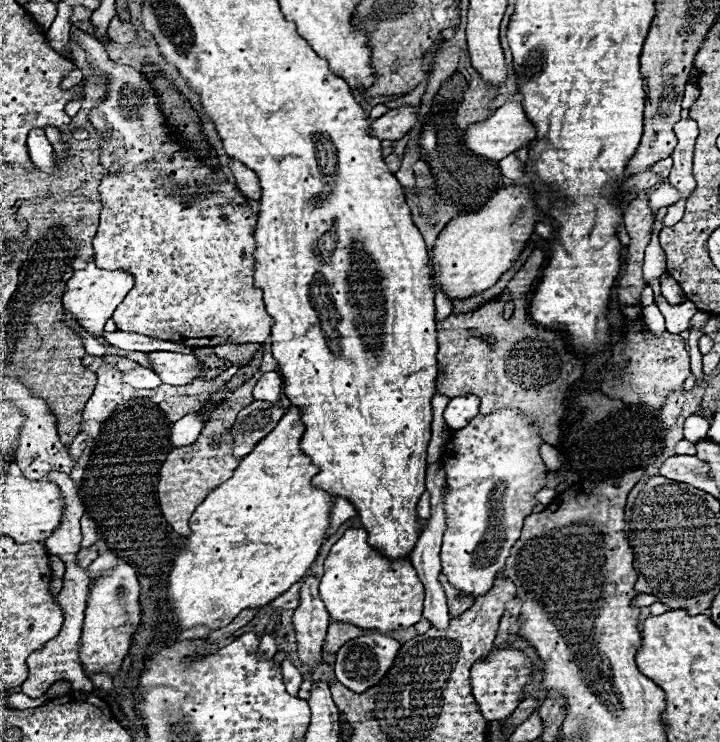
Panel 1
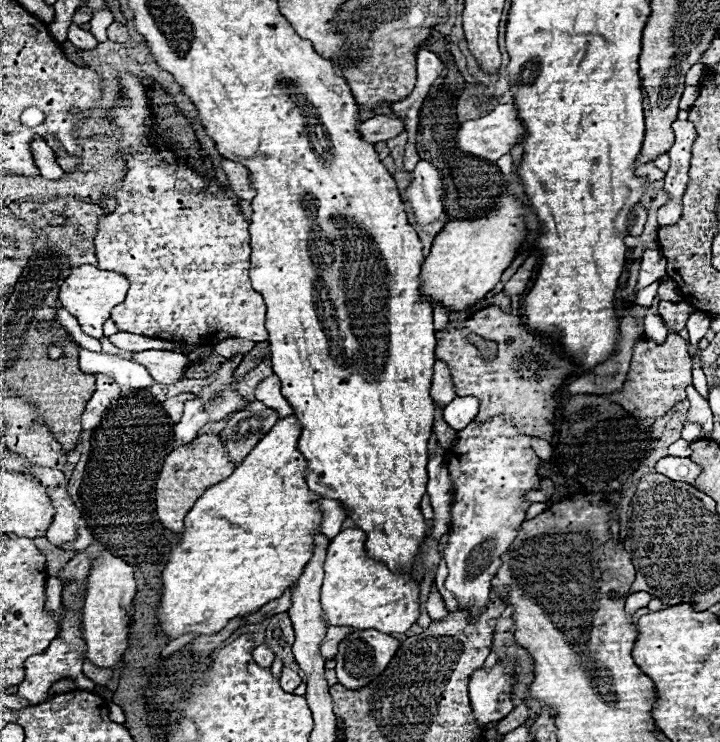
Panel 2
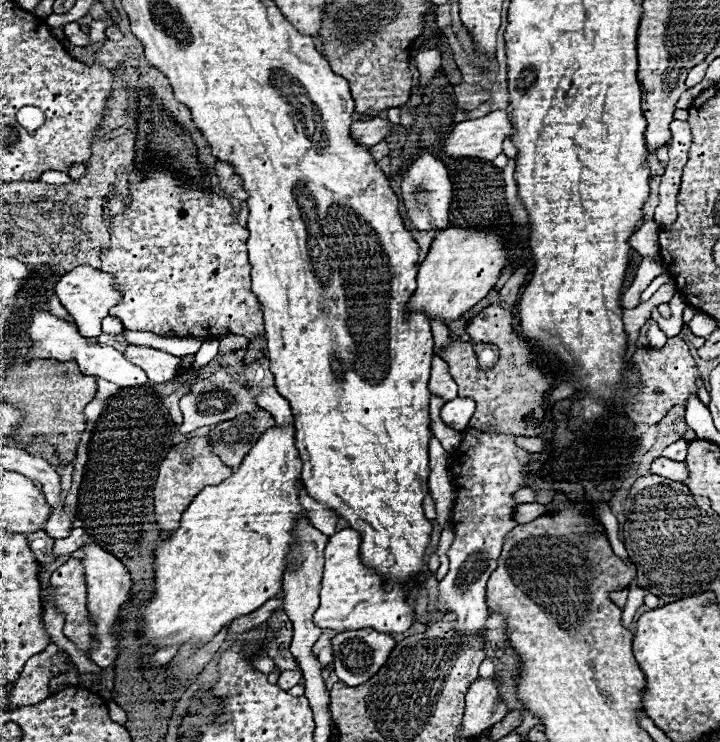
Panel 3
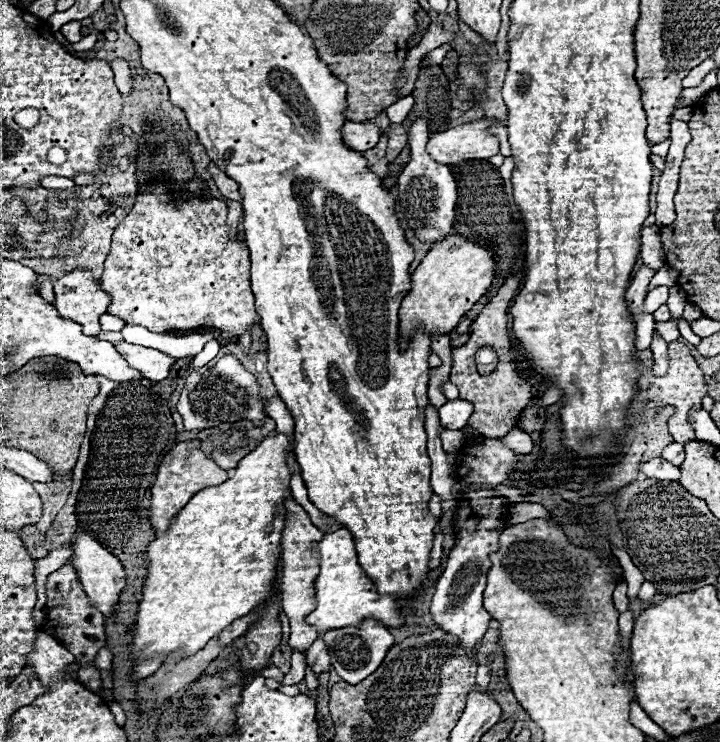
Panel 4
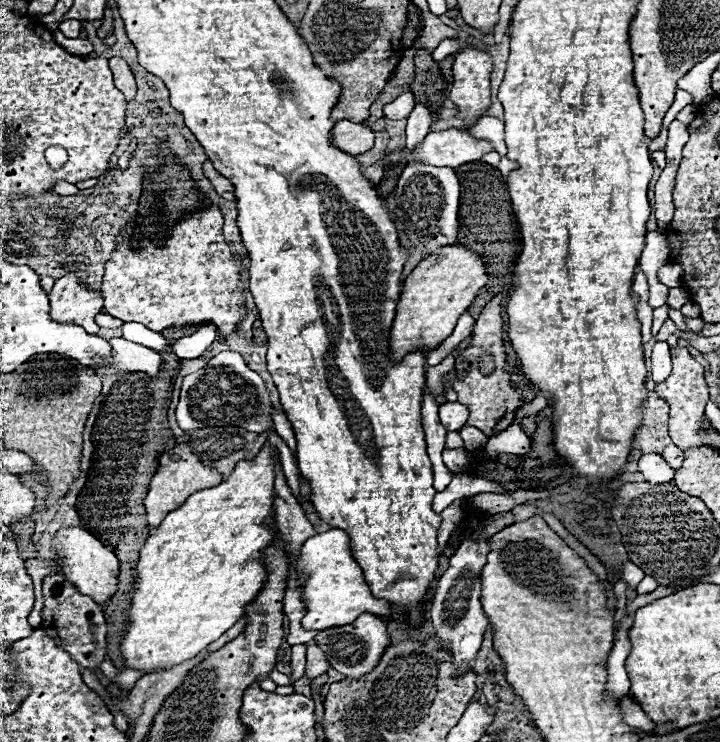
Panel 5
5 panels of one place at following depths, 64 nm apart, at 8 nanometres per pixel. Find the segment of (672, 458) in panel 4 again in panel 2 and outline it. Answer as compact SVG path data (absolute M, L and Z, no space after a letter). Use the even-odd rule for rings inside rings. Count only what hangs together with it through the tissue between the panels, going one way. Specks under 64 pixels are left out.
M686 440L674 442L674 444L668 448L668 454L670 454L670 456L688 456L688 454L692 454L690 442L686 442Z

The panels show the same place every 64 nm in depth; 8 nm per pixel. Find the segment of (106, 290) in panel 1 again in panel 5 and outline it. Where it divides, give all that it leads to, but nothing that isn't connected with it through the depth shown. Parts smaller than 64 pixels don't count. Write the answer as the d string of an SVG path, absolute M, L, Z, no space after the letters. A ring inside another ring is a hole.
M66 274L56 280L50 298L50 316L56 322L72 322L88 334L96 334L100 326L94 322L104 308L104 298L80 282L78 274Z

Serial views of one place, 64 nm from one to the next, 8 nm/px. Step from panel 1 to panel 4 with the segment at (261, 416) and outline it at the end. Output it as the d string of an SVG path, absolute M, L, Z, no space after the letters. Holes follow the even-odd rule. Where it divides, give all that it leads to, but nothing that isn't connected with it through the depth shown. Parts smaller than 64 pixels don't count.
M266 418L264 426L252 426L252 422L226 422L202 430L198 440L202 442L202 450L208 458L214 458L220 468L232 470L238 466L240 458L254 450L258 442L264 440L264 436L274 428L272 418Z

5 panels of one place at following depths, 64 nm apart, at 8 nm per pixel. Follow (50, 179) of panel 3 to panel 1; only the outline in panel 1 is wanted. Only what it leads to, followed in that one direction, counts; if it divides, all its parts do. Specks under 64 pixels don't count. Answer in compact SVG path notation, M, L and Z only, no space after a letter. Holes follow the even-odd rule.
M32 130L32 134L28 136L28 154L32 158L32 162L40 168L40 170L50 170L54 172L56 168L52 166L52 146L44 134L44 130Z

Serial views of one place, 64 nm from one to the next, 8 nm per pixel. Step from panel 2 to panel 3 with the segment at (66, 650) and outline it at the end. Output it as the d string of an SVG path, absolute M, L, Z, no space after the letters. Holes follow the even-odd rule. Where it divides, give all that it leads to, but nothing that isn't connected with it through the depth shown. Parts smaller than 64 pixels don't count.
M50 644L44 652L38 656L32 656L26 664L24 670L14 684L12 692L8 694L10 704L4 710L12 710L14 706L26 706L26 704L36 704L48 698L48 684L54 676L64 674L66 670L74 668L70 662L66 650L62 650L56 644Z

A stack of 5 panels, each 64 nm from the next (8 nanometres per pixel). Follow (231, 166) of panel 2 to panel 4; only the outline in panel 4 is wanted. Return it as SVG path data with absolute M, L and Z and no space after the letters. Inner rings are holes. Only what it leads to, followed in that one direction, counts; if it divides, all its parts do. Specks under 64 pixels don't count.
M214 162L208 166L218 190L228 198L228 200L240 200L240 192L238 192L238 186L236 186L236 180L228 178L228 174L224 174L224 170L220 170Z

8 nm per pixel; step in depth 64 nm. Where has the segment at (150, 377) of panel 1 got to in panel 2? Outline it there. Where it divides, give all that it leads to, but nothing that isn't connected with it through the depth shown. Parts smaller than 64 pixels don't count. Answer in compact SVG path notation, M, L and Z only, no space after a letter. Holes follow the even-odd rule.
M80 348L80 368L88 374L106 374L112 376L120 386L132 386L132 388L150 388L154 386L154 378L150 378L150 372L132 362L124 360L114 354L104 352L88 352Z

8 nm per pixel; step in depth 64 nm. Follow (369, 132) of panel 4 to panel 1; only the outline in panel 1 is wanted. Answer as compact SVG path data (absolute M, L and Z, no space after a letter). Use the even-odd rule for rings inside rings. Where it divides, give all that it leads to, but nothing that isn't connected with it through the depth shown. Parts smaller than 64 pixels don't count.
M402 106L396 110L388 110L384 116L380 116L370 124L372 136L380 140L400 140L412 130L418 116L420 116L420 108L416 106Z

